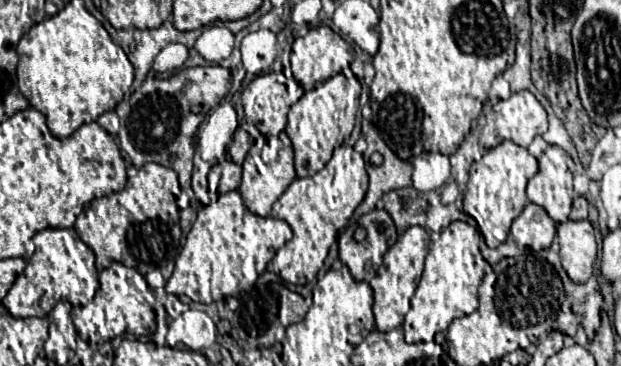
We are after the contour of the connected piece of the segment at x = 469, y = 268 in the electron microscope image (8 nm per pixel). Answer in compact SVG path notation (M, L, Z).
M452 222L432 242L426 256L422 280L412 298L412 308L404 318L420 341L432 341L438 332L446 332L454 318L472 314L478 308L478 286L491 266L483 258L478 243L481 234L466 222Z

